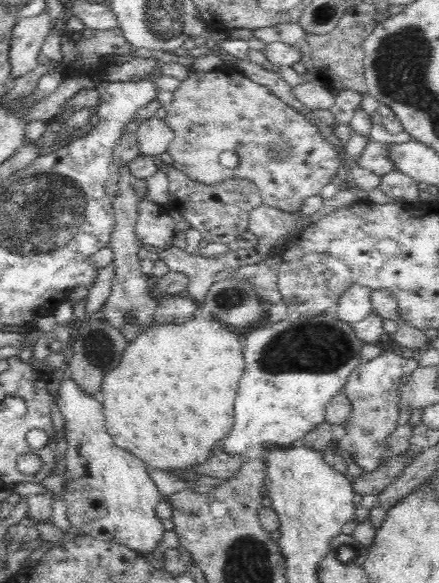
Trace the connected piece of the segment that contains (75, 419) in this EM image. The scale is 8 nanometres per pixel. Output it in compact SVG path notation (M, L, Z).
M68 374L60 384L57 405L65 419L64 486L69 492L66 515L70 526L85 536L123 544L141 555L155 552L166 530L155 513L155 506L161 500L148 467L113 442L105 426L103 405L93 395L85 394Z

